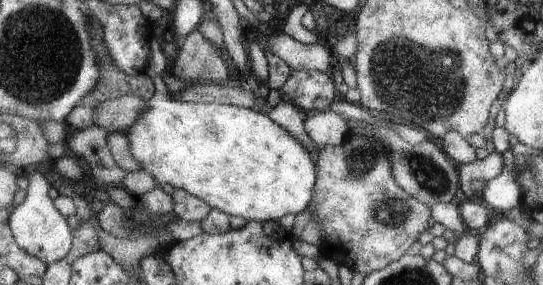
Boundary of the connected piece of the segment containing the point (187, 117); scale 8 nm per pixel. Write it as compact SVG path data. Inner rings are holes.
M153 37L152 44L150 44L150 58L148 58L148 66L144 69L146 75L152 78L154 82L154 96L145 102L145 109L136 119L136 122L131 126L129 132L126 132L130 141L131 153L141 162L142 169L149 172L160 184L170 184L174 189L182 189L194 196L205 200L211 208L217 208L230 216L241 216L248 222L256 221L259 223L272 223L280 220L286 214L300 214L306 210L309 204L313 202L316 197L317 180L318 180L318 166L313 159L313 154L299 141L294 134L292 134L286 127L280 123L274 122L268 115L258 114L254 110L246 107L239 107L236 105L221 105L220 103L203 103L200 101L181 101L172 97L162 81L162 70L165 65L165 54L162 52L160 44L156 38Z

